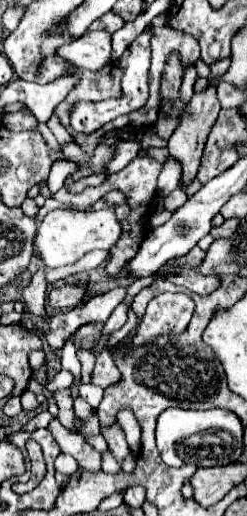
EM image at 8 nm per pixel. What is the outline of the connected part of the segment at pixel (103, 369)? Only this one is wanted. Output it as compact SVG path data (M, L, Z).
M104 348L100 354L97 354L97 362L95 362L95 368L91 374L91 382L95 386L107 388L107 386L115 384L119 378L121 378L121 374L119 374L117 366L113 364L111 354L109 354L108 349Z

